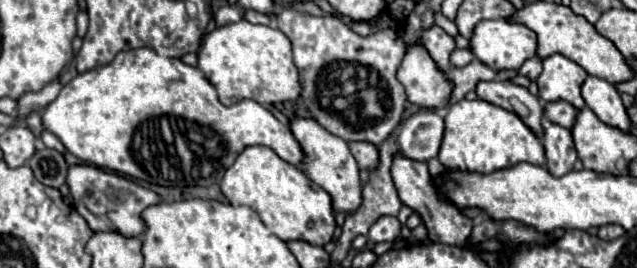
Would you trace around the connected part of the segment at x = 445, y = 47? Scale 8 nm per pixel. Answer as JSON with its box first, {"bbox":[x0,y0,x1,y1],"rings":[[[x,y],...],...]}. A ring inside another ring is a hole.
{"bbox":[421,26,455,72],"rings":[[[433,26],[431,30],[427,30],[421,38],[421,42],[427,46],[431,58],[439,64],[441,72],[447,72],[451,66],[451,52],[455,50],[455,40],[439,26]]]}

